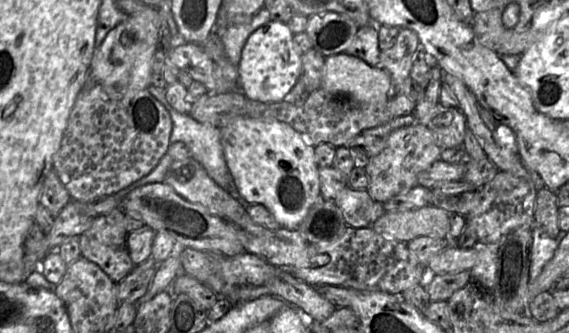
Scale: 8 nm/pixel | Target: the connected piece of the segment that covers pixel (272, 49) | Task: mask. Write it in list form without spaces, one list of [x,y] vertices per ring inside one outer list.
[[[273,21],[257,28],[247,39],[238,68],[238,88],[250,100],[262,103],[283,101],[302,73],[302,51],[293,40],[287,23]]]

